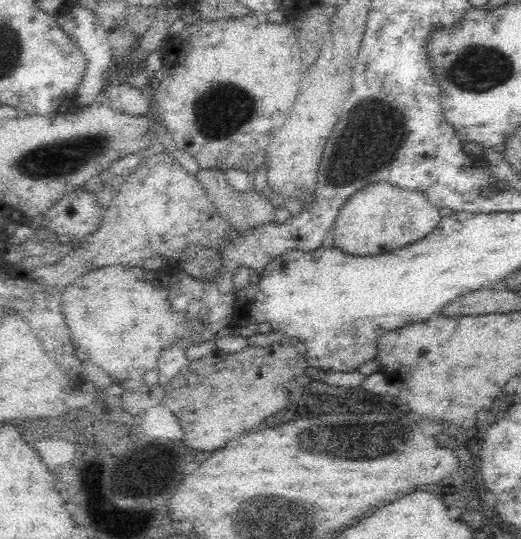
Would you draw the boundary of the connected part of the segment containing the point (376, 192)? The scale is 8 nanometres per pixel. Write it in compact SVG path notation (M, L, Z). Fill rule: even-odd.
M374 183L344 203L333 225L335 246L354 255L378 255L410 245L438 227L439 208L418 191L400 191L390 183Z

